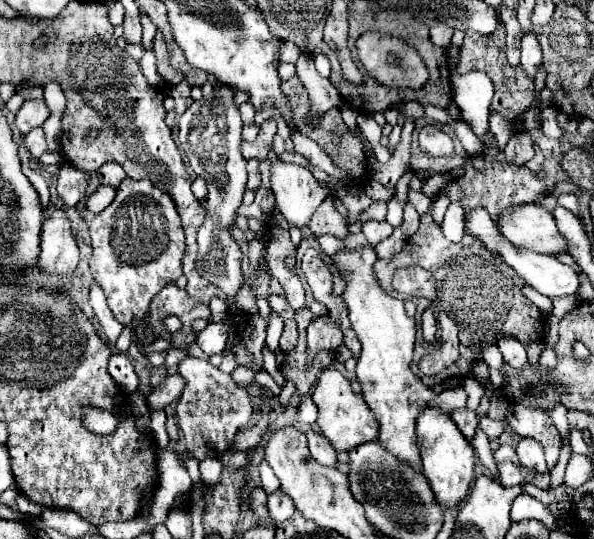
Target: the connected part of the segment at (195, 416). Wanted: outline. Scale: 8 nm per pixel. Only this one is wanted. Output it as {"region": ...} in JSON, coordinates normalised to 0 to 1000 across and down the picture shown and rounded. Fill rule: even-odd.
{"region":[[[316,660],[300,675],[300,694],[310,701],[313,712],[310,731],[296,746],[296,779],[313,816],[316,839],[330,853],[343,853],[350,846],[374,846],[387,831],[397,801],[407,798],[424,776],[428,761],[421,731],[397,709],[391,709],[387,694],[370,690],[350,668]]]}

